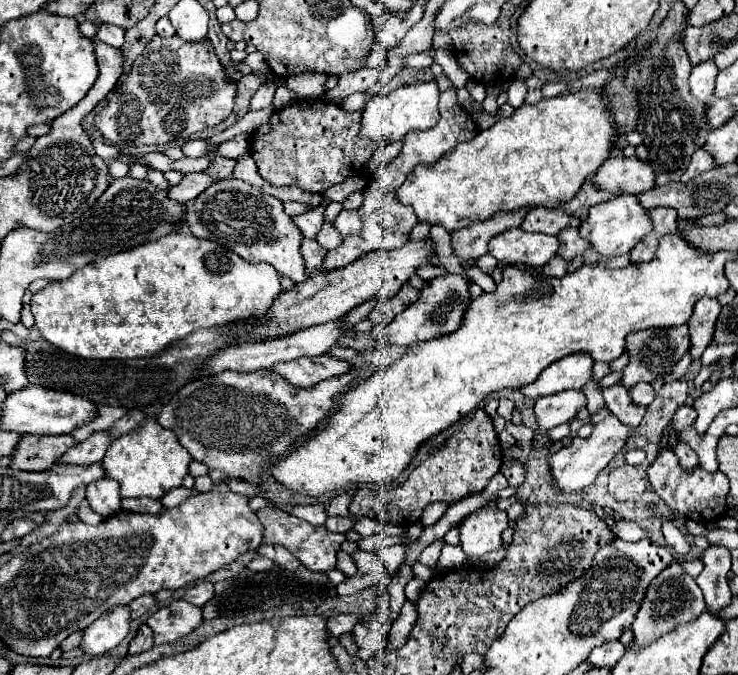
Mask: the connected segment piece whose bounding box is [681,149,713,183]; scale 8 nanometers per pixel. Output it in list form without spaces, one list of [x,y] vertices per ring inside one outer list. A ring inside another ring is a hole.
[[[701,149],[701,151],[699,151],[699,153],[695,153],[695,157],[691,159],[691,163],[689,163],[687,171],[681,175],[681,181],[683,181],[683,183],[689,183],[693,177],[697,177],[699,173],[709,171],[709,169],[713,169],[711,155],[709,155],[709,153],[705,153],[705,151]]]

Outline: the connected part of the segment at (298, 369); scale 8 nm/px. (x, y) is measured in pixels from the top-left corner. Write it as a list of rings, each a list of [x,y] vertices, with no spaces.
[[[299,357],[293,361],[285,361],[285,363],[275,363],[271,367],[271,371],[275,371],[277,375],[281,375],[287,383],[295,385],[295,387],[303,387],[309,389],[313,385],[317,385],[319,381],[331,379],[331,377],[339,377],[349,373],[351,365],[347,361],[337,361],[331,357]]]

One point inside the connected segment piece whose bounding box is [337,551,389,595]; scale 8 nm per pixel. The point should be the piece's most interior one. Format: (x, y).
(370, 571)

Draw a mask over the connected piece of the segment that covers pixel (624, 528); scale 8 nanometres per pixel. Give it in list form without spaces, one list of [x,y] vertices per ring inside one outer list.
[[[627,519],[615,521],[613,533],[615,533],[615,537],[619,537],[623,541],[639,541],[639,539],[647,537],[647,533],[643,533],[643,529],[639,529],[639,525],[635,525],[633,521],[627,521]]]

